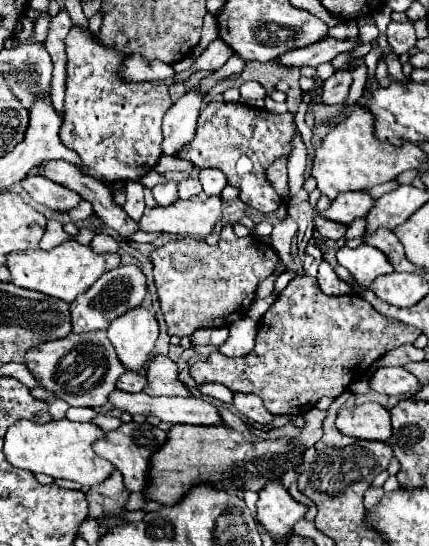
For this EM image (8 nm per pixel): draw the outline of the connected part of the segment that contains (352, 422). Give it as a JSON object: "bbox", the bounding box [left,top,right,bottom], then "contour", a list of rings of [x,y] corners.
{"bbox":[337,403,391,441],"contour":[[[363,403],[351,409],[341,409],[337,415],[337,429],[357,439],[387,441],[391,437],[391,417],[379,403]]]}

